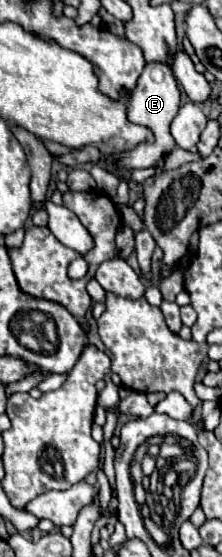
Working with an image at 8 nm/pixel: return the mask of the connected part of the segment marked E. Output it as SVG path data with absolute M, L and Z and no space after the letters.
M147 62L143 74L139 76L135 92L131 96L131 102L127 106L127 118L131 122L135 122L135 124L143 124L143 126L151 128L153 134L155 134L155 142L153 144L139 144L135 150L131 150L127 154L121 154L121 156L111 156L107 160L109 170L121 174L123 170L145 168L145 166L155 164L163 154L167 154L167 152L171 152L175 148L175 142L173 142L171 132L169 132L169 124L175 118L175 114L179 112L179 106L181 106L179 96L181 96L181 90L179 90L179 84L177 84L171 68L167 68L167 64L151 64L151 62Z

